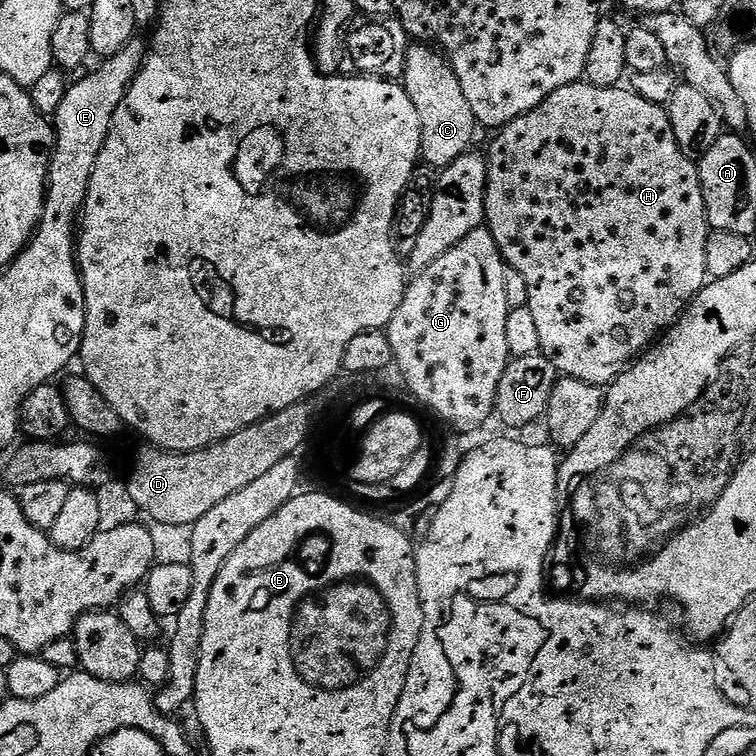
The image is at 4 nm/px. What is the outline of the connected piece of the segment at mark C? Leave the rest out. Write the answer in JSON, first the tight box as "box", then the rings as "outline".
{"box":[402,42,478,170],"outline":[[[416,42],[409,47],[402,83],[405,90],[412,95],[413,109],[420,116],[420,147],[423,159],[428,159],[436,170],[443,170],[473,147],[472,135],[478,131],[474,110],[470,110],[470,102],[462,90],[458,74],[435,47],[424,42]]]}

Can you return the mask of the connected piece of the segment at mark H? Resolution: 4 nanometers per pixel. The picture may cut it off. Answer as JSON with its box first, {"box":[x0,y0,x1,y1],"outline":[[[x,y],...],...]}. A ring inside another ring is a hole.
{"box":[484,82,710,386],"outline":[[[587,82],[567,84],[554,90],[554,94],[547,96],[539,108],[504,125],[497,136],[500,137],[492,144],[492,154],[486,158],[488,193],[484,219],[486,227],[498,242],[500,253],[504,255],[504,263],[526,278],[527,307],[530,314],[534,314],[534,323],[538,325],[540,352],[550,362],[554,362],[560,376],[607,386],[618,379],[657,337],[667,332],[683,316],[684,309],[709,283],[706,242],[710,225],[697,161],[678,146],[667,107],[650,102],[624,86],[599,88]]]}

